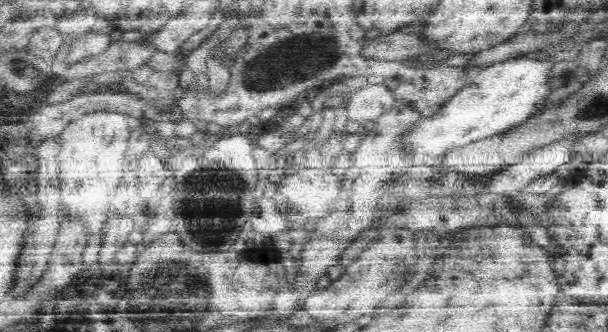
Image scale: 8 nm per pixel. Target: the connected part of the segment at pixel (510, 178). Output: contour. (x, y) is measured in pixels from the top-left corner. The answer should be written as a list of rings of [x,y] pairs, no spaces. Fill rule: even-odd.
[[[572,141],[556,142],[524,155],[519,163],[500,171],[490,186],[490,192],[506,194],[509,190],[526,190],[535,178],[554,174],[558,166],[569,162],[567,148]]]

